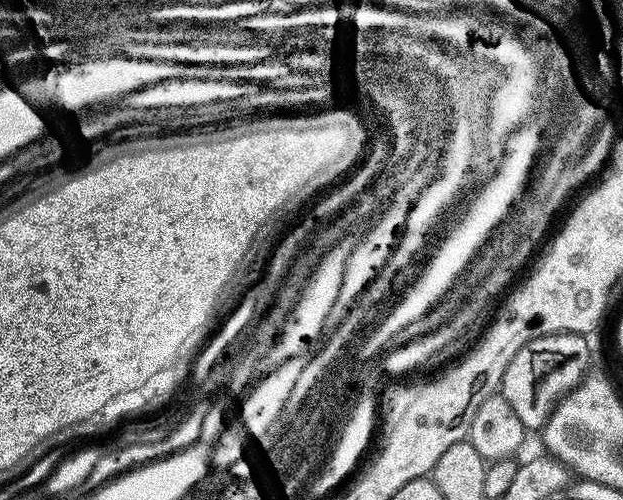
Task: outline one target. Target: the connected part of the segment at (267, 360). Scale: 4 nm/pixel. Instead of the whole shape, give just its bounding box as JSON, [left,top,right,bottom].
[257,241,352,375]

